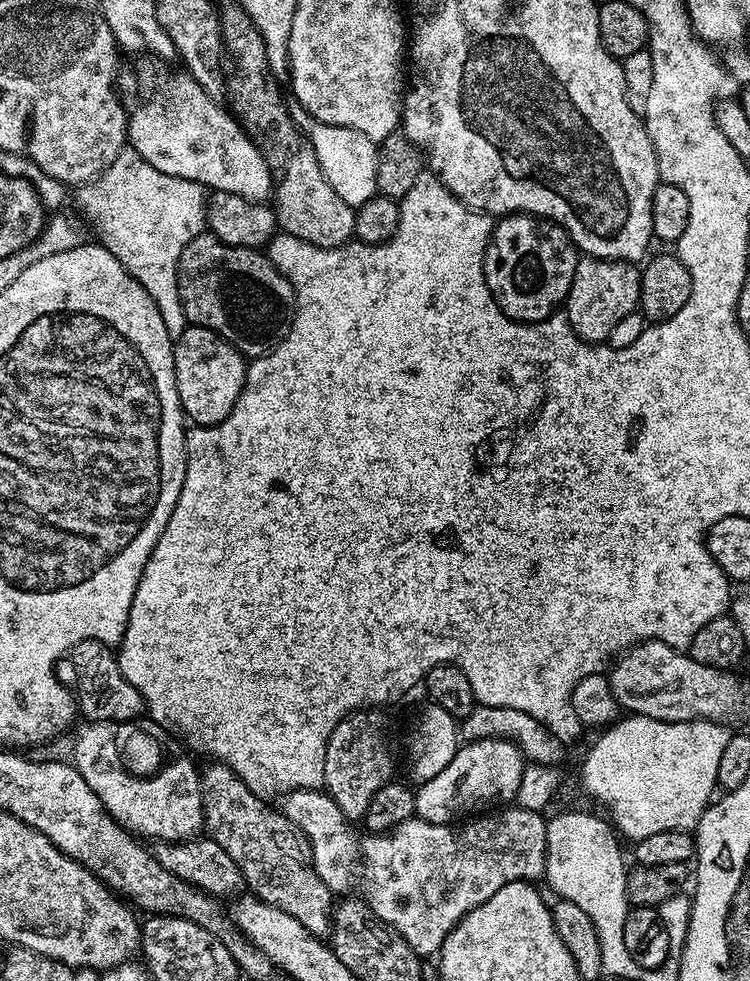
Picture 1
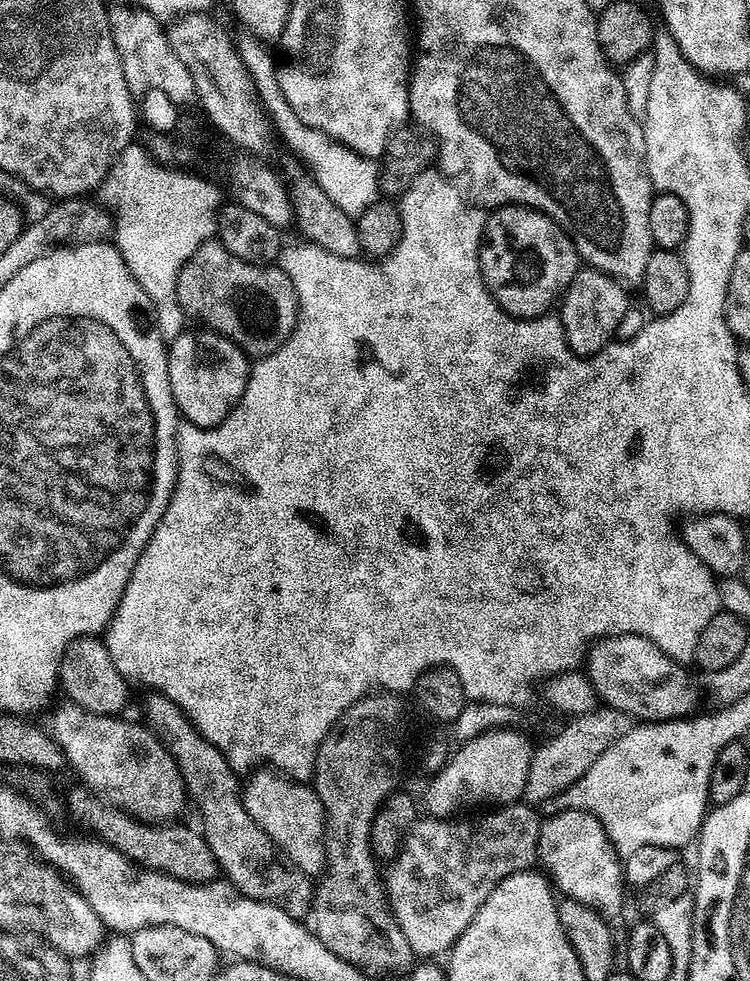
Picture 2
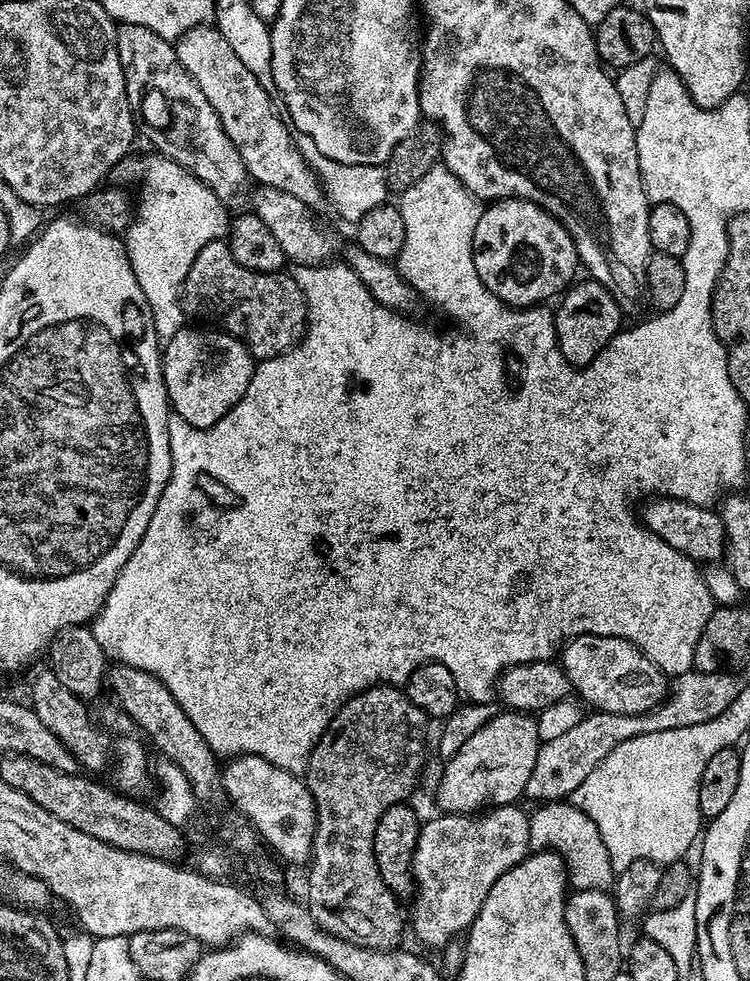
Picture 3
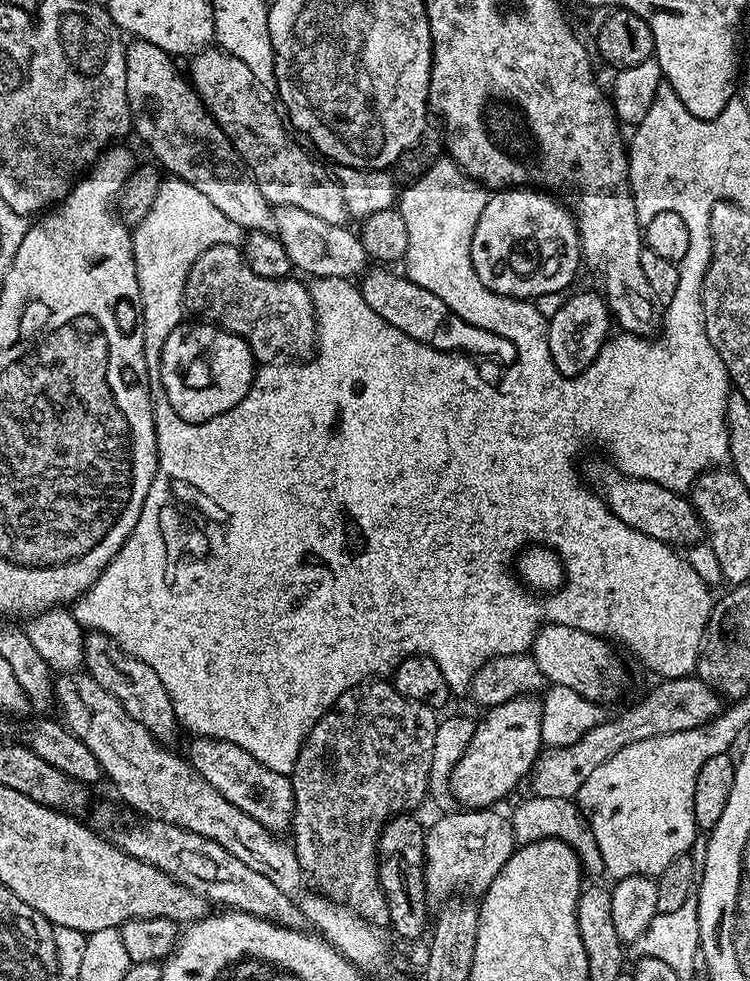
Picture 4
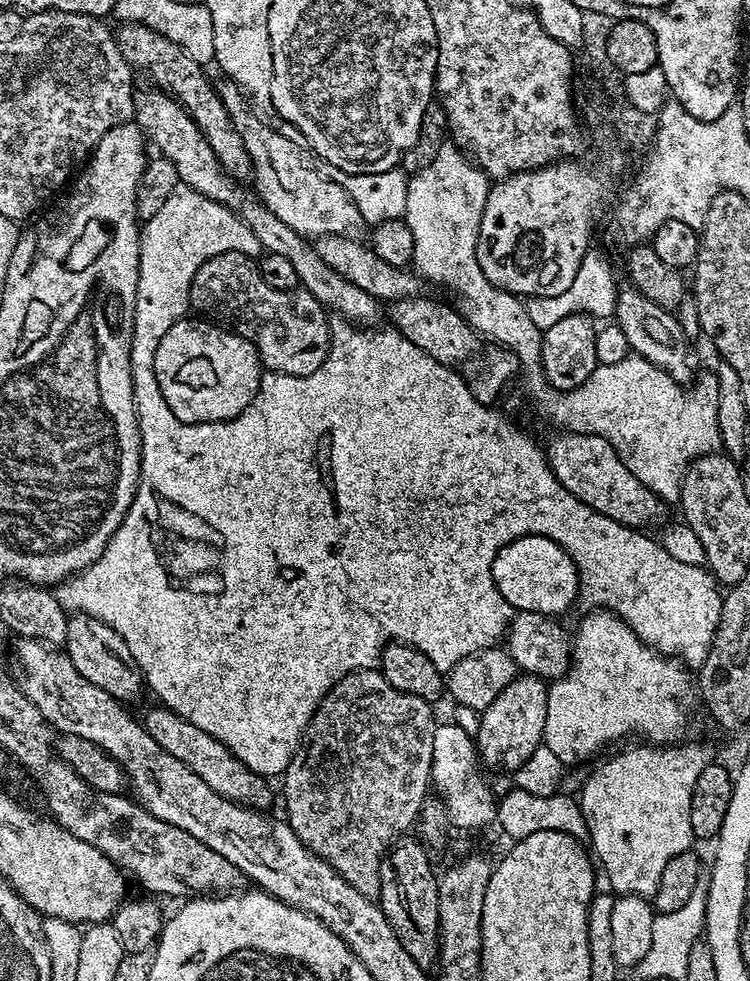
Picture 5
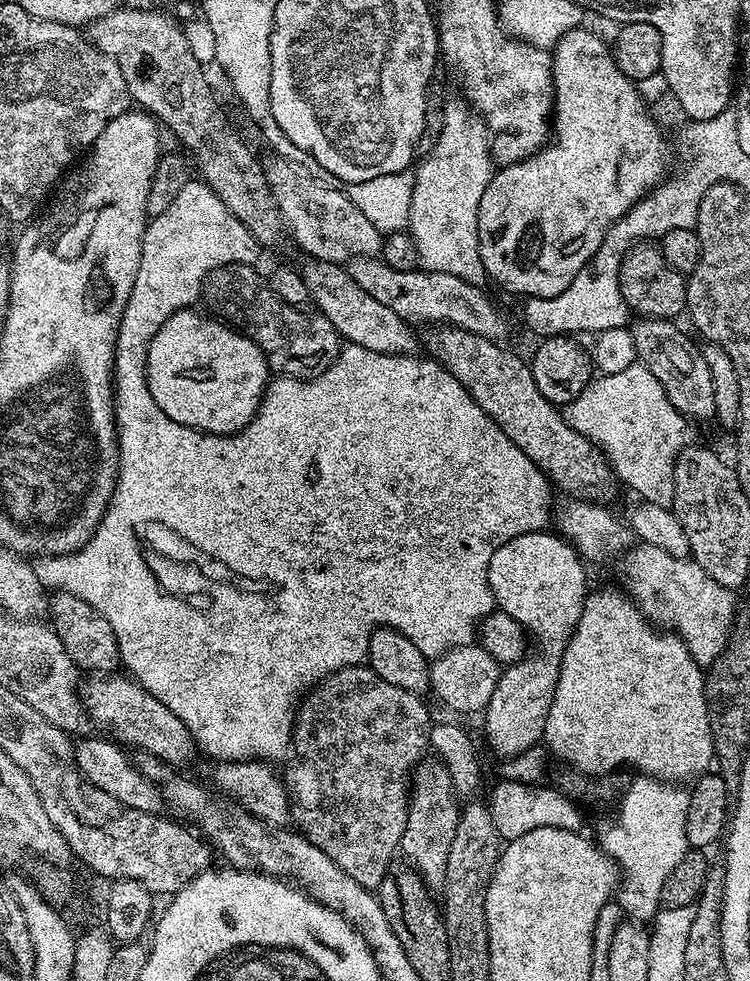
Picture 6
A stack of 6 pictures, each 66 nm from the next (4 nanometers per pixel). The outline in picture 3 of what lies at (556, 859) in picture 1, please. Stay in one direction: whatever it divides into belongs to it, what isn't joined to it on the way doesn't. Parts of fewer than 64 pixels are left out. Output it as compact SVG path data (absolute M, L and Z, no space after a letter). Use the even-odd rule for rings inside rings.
M566 800L543 803L536 809L538 810L533 811L529 817L530 842L537 849L551 850L562 857L568 871L569 885L573 889L611 889L614 884L614 873L610 854L606 850L606 845L602 843L602 834L599 833L598 826L594 825L590 816Z

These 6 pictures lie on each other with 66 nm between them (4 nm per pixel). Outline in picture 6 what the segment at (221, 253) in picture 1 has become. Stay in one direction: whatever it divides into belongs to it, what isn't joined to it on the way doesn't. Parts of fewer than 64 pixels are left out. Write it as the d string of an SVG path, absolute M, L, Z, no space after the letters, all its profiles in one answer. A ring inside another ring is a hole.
M222 264L204 278L202 304L213 317L219 318L230 328L235 328L246 338L253 340L262 350L269 369L280 376L292 376L295 380L312 380L322 374L338 358L342 337L335 326L320 311L304 312L303 307L288 304L274 290L270 290L263 275L256 273L251 264Z

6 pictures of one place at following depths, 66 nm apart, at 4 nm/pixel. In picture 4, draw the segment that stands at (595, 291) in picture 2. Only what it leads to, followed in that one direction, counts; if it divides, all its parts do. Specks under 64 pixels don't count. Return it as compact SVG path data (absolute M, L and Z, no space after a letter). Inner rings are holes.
M599 291L575 292L571 293L573 296L556 313L551 313L548 322L550 354L560 373L569 378L582 374L592 365L594 358L598 358L598 354L608 343L613 331L611 328L614 328L608 302Z

